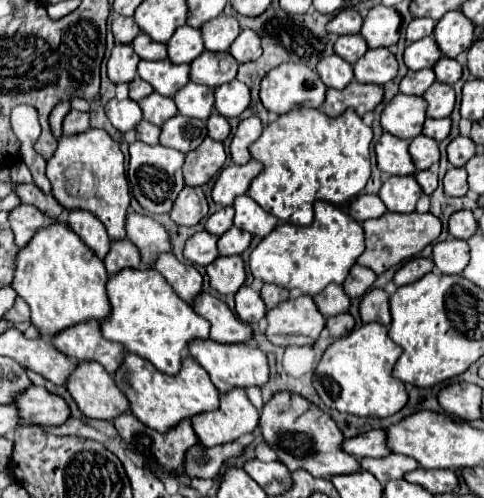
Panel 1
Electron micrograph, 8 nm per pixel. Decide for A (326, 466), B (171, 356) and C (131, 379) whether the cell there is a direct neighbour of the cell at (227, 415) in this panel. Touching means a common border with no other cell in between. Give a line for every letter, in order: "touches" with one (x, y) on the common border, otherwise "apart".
A: touches (259, 419)
B: apart
C: touches (209, 410)

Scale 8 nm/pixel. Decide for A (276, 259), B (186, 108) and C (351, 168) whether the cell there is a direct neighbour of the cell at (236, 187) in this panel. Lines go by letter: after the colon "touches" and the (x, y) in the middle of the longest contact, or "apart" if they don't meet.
A: apart
B: apart
C: touches (255, 176)

